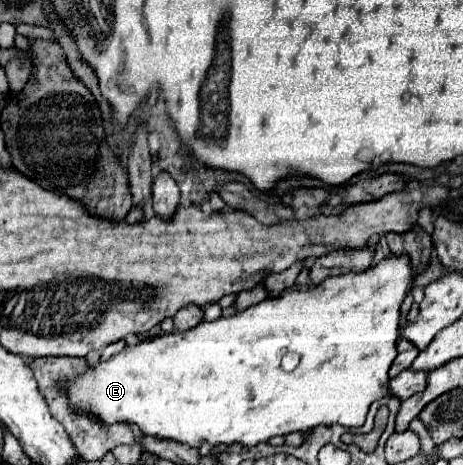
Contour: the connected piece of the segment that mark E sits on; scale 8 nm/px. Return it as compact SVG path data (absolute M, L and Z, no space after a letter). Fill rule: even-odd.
M389 257L381 261L375 267L369 267L365 273L349 273L341 277L329 277L317 287L311 289L295 289L287 291L279 297L269 297L257 305L247 307L245 311L237 311L227 317L219 317L217 321L203 321L201 325L189 329L189 331L173 331L169 335L159 335L151 341L141 341L135 347L125 347L123 351L115 353L107 361L97 361L87 367L85 373L59 381L59 387L67 393L69 397L69 407L73 413L87 413L93 419L101 421L103 425L113 425L113 423L133 423L141 429L143 435L151 435L157 439L173 439L177 443L185 443L193 449L201 447L201 441L207 441L209 445L245 445L253 447L257 443L265 443L267 439L275 435L289 435L289 433L305 433L317 425L343 425L343 427L361 427L365 423L365 415L371 407L373 401L381 397L389 397L389 367L393 359L397 357L395 349L395 339L399 337L399 305L405 299L405 295L411 291L411 281L413 281L413 269L409 265L407 257ZM285 353L297 353L299 365L293 371L283 371L281 359Z

